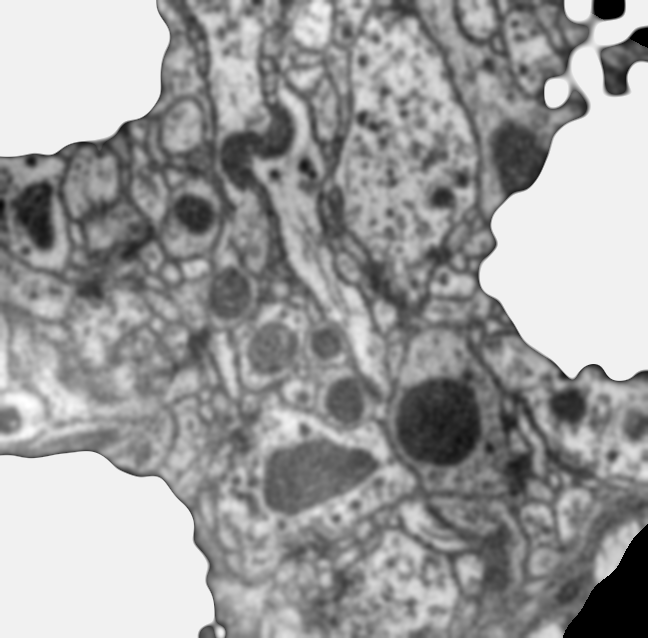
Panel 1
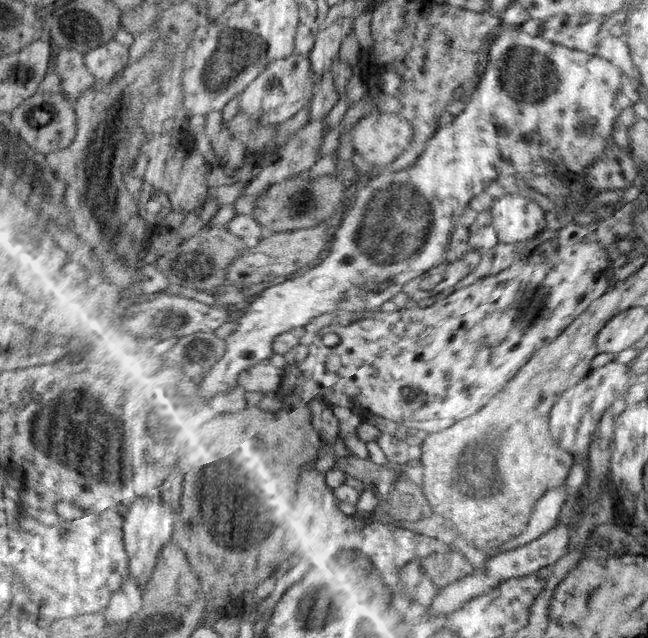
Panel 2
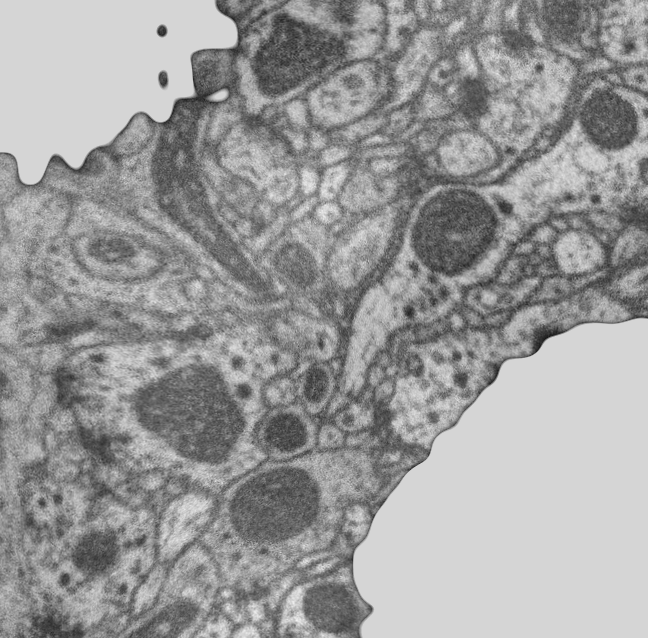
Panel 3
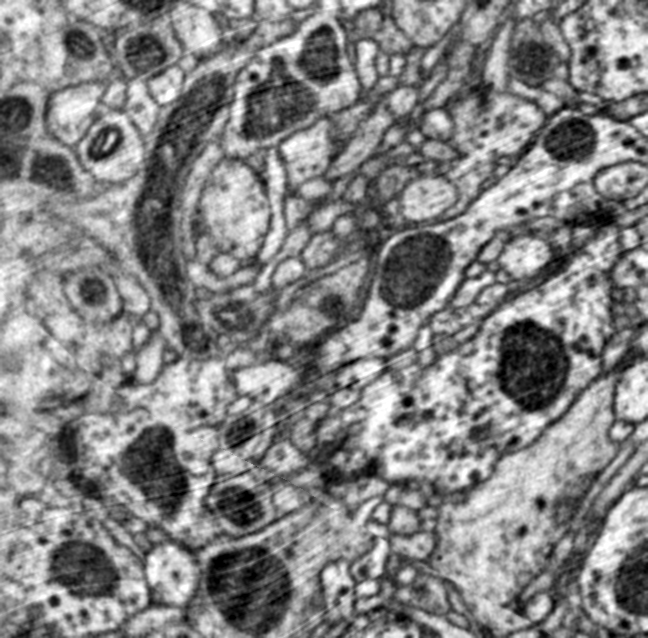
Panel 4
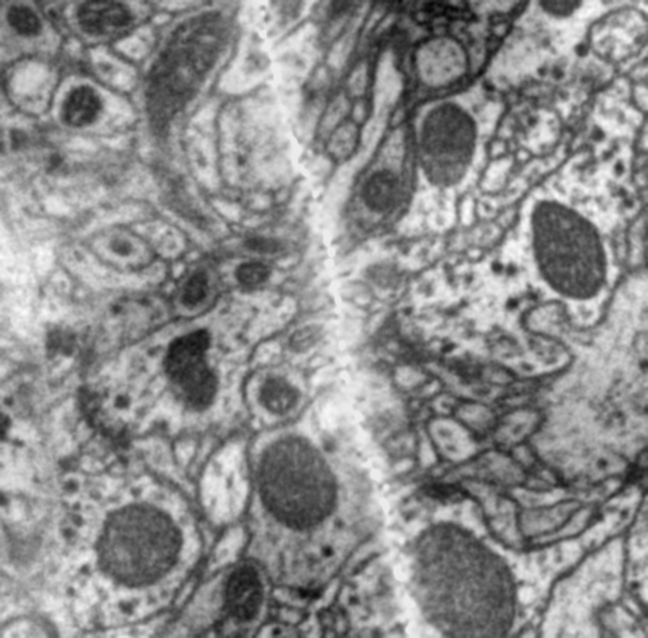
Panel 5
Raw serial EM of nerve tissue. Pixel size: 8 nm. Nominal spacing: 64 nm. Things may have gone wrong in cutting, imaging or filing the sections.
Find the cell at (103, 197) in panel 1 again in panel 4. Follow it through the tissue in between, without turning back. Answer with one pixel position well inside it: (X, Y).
(309, 154)

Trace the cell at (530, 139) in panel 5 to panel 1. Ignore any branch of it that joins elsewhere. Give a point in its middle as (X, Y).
(311, 28)

